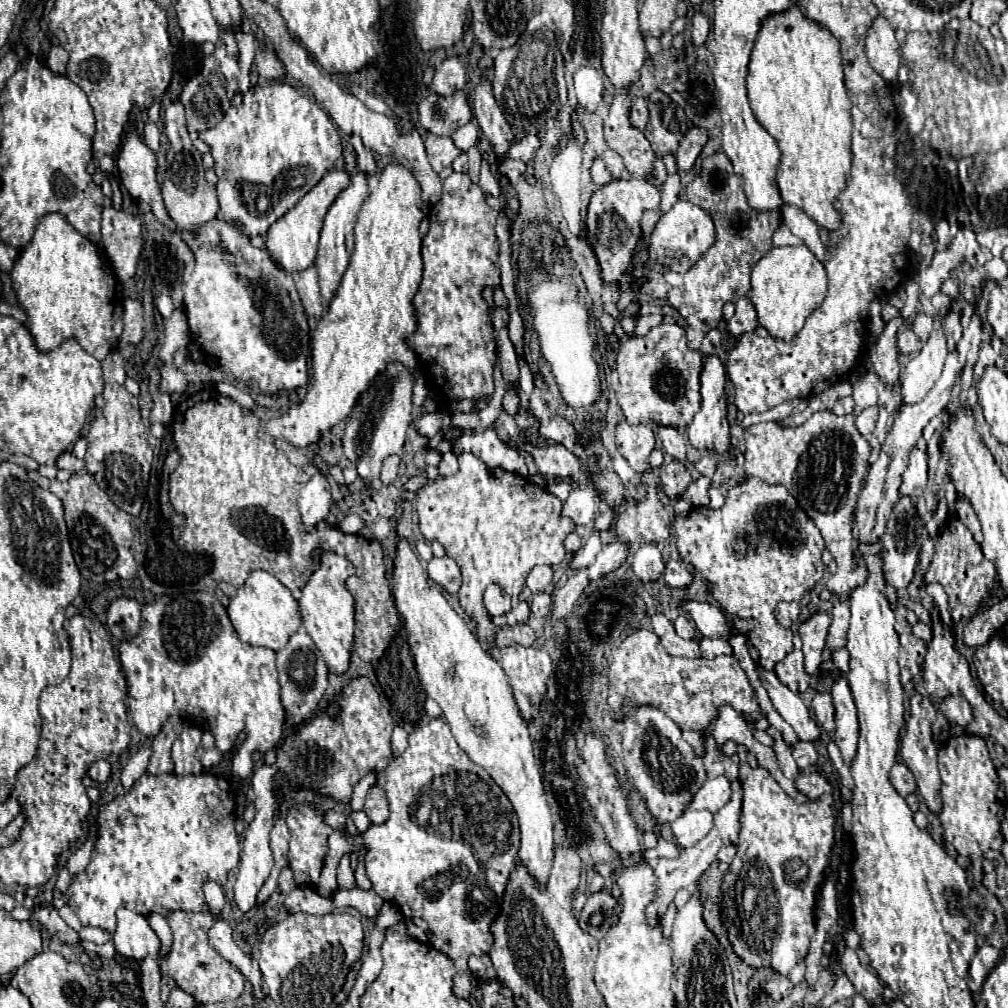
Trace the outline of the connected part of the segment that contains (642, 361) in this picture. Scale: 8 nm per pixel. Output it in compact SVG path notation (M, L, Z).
M662 323L650 329L644 337L624 339L616 361L620 379L616 399L626 415L626 421L630 425L656 423L660 427L686 427L692 421L694 413L698 413L702 403L702 357L702 351L692 351L686 345L686 331L676 323Z

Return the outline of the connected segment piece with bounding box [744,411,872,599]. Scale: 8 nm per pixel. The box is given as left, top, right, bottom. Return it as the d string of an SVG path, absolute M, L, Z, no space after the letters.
M818 411L796 429L784 429L778 423L758 423L746 429L746 473L770 485L784 485L816 523L826 541L826 549L838 565L838 571L826 581L826 587L838 599L844 599L850 589L864 585L868 579L868 571L854 563L852 515L858 491L870 469L870 453L870 443L854 427L854 415L838 417L832 411Z

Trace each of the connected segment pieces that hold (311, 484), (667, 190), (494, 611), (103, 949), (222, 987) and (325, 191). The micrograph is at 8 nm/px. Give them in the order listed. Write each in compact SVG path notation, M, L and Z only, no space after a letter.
M318 473L306 483L306 487L300 489L298 495L298 509L306 531L314 531L316 523L328 517L330 505L332 505L332 493L328 477Z
M678 173L668 175L666 183L660 187L660 193L662 193L660 209L662 209L662 213L666 213L666 211L678 201L678 193L680 193L680 189L682 189L682 185L680 185L680 177L678 177Z
M490 585L484 593L484 605L492 617L506 615L512 609L511 598L512 596L502 591L498 585Z
M82 941L82 947L84 947L84 951L92 951L100 957L106 957L106 959L112 959L116 955L116 949L114 949L112 941L108 941L104 945L94 945L94 943L88 943L88 941Z
M176 911L170 913L168 925L174 933L174 945L168 955L168 975L174 983L190 993L198 1003L218 1003L218 1001L234 1001L244 991L244 977L242 973L220 957L208 943L208 929L214 925L214 919L208 911L204 913L184 913Z
M340 169L328 171L284 217L280 217L270 227L268 239L266 239L266 249L270 251L270 257L278 265L282 265L282 269L296 273L296 271L304 271L310 265L314 265L324 215L326 215L328 207L334 203L334 199L340 195L340 191L344 191L348 187L348 183L350 183L350 175L346 171L340 171Z

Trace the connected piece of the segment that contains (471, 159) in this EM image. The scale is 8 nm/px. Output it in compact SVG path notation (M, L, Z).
M476 145L470 147L466 151L466 155L468 155L468 175L476 183L478 181L478 175L480 175L480 159L482 159L480 153L478 153L478 147Z

